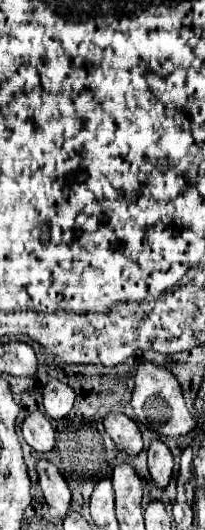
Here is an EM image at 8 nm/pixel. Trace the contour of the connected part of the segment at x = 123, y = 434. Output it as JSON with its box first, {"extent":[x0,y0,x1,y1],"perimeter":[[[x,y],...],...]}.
{"extent":[103,413,143,455],"perimeter":[[[109,413],[103,421],[105,431],[111,435],[111,439],[129,455],[137,455],[143,449],[141,431],[137,421],[123,413]]]}

